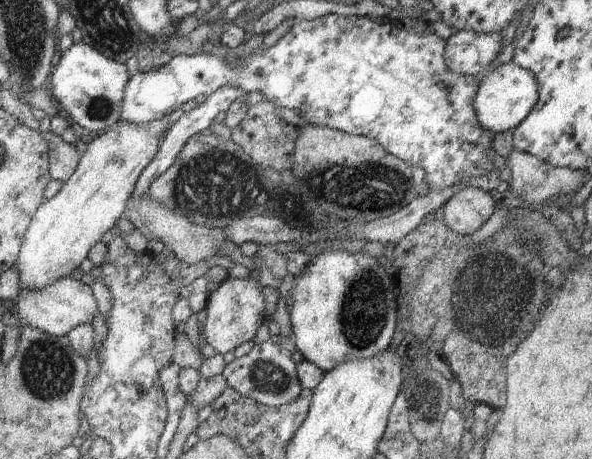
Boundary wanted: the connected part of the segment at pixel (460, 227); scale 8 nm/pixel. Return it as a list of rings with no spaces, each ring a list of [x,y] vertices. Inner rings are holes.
[[[466,186],[458,190],[444,205],[444,223],[460,237],[467,238],[490,219],[496,203],[489,192]]]

